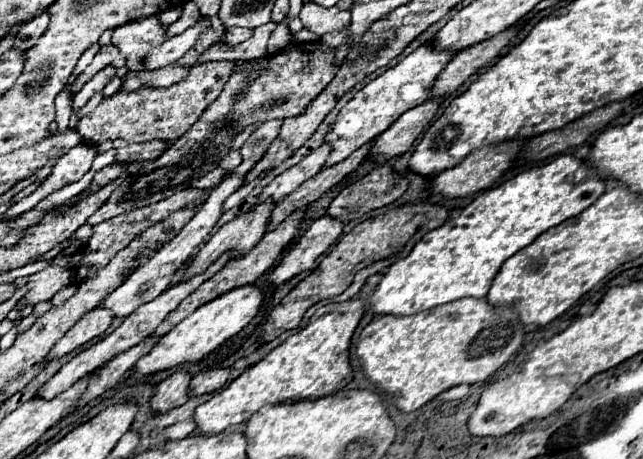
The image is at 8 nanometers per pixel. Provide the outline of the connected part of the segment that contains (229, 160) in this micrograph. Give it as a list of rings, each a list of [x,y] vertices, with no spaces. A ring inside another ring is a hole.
[[[239,150],[230,151],[221,161],[219,162],[219,167],[226,172],[235,169],[242,161],[241,154]]]

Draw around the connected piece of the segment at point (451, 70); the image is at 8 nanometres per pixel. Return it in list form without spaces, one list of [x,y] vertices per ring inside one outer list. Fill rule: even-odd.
[[[509,27],[503,33],[499,33],[499,35],[487,39],[483,43],[477,43],[477,45],[457,53],[453,57],[453,61],[447,63],[447,67],[433,81],[431,97],[447,97],[447,95],[455,93],[467,81],[467,77],[471,77],[481,67],[491,63],[509,45],[509,41],[517,33],[519,33],[519,29]]]

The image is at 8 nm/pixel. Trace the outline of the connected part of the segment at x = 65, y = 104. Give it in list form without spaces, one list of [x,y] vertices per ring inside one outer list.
[[[65,89],[65,91],[61,91],[61,93],[57,95],[55,107],[57,107],[57,117],[55,117],[55,121],[57,121],[57,125],[59,125],[57,131],[63,131],[63,129],[67,129],[69,117],[71,117],[71,89]]]

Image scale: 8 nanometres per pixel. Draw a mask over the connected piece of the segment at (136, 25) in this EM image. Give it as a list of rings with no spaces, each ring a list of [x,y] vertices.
[[[143,17],[139,21],[131,21],[113,31],[111,43],[121,49],[123,55],[141,53],[145,55],[153,47],[165,41],[165,27],[157,17]]]

